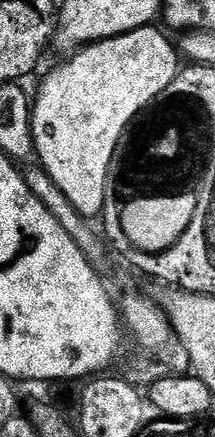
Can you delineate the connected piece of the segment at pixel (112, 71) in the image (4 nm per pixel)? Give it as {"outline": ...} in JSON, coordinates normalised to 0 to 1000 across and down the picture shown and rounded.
{"outline":[[[698,59],[465,92],[451,101],[405,101],[344,117],[307,137],[321,140],[274,149],[195,188],[144,238],[163,357],[219,398],[256,407],[256,426],[312,444],[330,471],[349,471],[367,490],[400,499],[465,497],[488,481],[498,416],[516,410],[507,391],[530,357],[549,355],[563,309],[595,293],[605,300],[609,286],[674,254],[679,243],[805,192],[833,162],[833,119],[809,94],[800,101],[730,59]]]}

